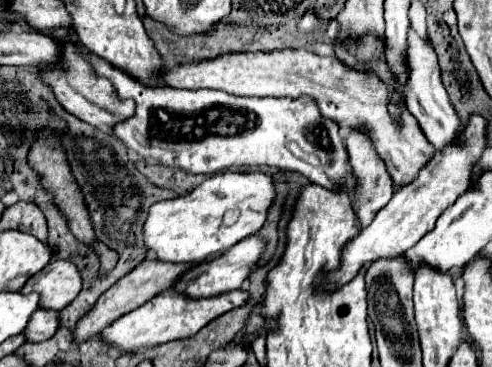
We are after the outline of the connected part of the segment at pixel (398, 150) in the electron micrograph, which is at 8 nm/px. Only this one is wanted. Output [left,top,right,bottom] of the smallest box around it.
[162,49,434,187]

